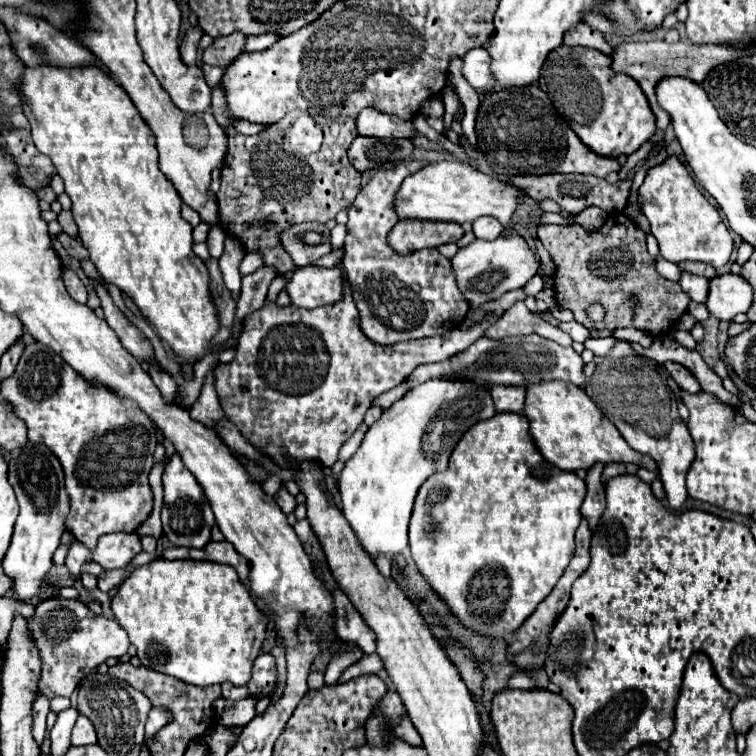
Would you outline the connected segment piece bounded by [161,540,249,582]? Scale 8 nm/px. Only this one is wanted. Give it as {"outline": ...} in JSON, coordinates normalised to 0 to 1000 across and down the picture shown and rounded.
{"outline":[[[295,714],[295,717],[274,717],[269,725],[221,725],[213,733],[221,741],[279,741],[279,743],[290,743],[290,746],[303,746],[313,754],[316,767],[327,770],[327,759],[329,759],[329,746],[327,741],[321,741],[321,735],[316,735],[316,730],[311,730],[311,725]]]}

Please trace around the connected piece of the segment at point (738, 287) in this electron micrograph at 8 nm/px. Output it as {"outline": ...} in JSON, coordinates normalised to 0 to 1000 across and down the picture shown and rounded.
{"outline":[[[972,362],[946,365],[938,370],[935,410],[951,423],[970,423],[978,413],[988,413],[993,405],[993,378]]]}

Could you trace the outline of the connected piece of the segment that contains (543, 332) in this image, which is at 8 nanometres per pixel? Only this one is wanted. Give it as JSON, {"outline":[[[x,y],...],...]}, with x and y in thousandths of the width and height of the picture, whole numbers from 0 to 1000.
{"outline":[[[681,399],[676,410],[671,410],[644,439],[642,444],[649,447],[671,447],[671,444],[692,444],[692,442],[713,442],[721,447],[729,447],[739,452],[742,458],[755,458],[755,444],[739,437],[737,431],[729,431],[726,426],[718,426],[708,421],[692,399]]]}

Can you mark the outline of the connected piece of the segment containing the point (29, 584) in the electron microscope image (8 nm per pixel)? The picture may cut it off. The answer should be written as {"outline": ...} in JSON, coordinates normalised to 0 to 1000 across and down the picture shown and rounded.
{"outline":[[[36,587],[12,601],[12,640],[25,664],[25,685],[4,751],[17,767],[17,783],[25,796],[38,796],[54,783],[54,767],[65,757],[70,730],[86,704],[83,688],[91,680],[91,656],[83,643],[83,619],[75,603],[57,587]]]}

